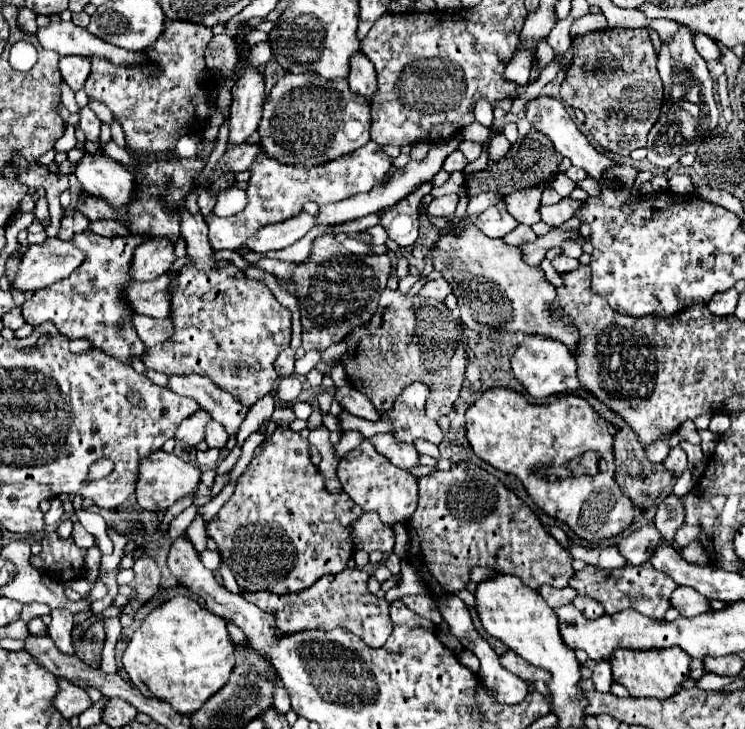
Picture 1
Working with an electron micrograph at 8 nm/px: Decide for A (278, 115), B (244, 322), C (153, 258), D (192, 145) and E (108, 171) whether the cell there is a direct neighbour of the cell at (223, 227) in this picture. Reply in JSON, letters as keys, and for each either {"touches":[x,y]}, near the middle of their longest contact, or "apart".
{"A":{"touches":[316,164]},"B":{"touches":[208,236]},"C":"apart","D":"apart","E":"apart"}

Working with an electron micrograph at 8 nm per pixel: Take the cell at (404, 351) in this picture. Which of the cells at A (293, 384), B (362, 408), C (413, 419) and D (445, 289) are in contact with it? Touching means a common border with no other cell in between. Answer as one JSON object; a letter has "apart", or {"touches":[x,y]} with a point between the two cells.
{"A":"apart","B":{"touches":[364,394]},"C":{"touches":[424,404]},"D":{"touches":[430,299]}}

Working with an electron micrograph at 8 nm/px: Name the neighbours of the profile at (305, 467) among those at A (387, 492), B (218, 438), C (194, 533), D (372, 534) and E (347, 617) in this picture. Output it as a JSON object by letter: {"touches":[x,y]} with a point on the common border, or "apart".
{"A":{"touches":[353,501]},"B":"apart","C":{"touches":[205,531]},"D":{"touches":[349,532]},"E":{"touches":[296,590]}}

